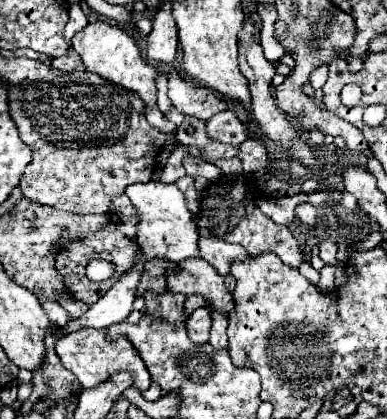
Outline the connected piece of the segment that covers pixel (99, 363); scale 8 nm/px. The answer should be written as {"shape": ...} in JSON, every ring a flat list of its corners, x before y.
{"shape":[[78,329,70,335,64,335,62,339,56,341,56,353,62,361,62,365,72,371,82,387,96,387,102,385,104,381,108,381,108,377,120,373,120,371,128,371,134,375,134,387,144,393,152,379,150,373,144,365,144,361,140,359,138,351,132,347,132,343,126,337,120,337,116,343,106,341,106,333,104,331,96,331,96,329]]}

